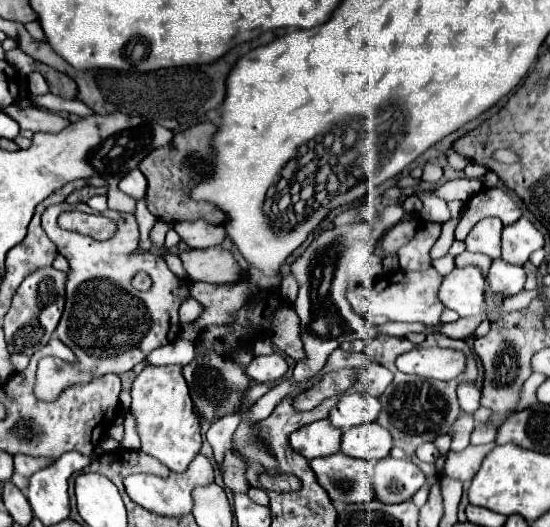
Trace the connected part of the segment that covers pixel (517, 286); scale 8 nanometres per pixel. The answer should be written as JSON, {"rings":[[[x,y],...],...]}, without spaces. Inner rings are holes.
{"rings":[[[494,259],[488,273],[488,281],[494,291],[504,295],[516,295],[524,289],[526,273],[520,265],[506,263],[504,259]]]}

